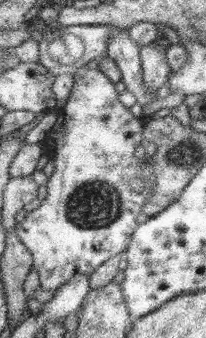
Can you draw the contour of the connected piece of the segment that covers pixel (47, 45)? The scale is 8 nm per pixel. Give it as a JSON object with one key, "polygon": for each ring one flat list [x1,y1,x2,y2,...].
{"polygon":[[70,25,49,26,43,32,43,39,38,44,38,62,44,65,57,78,64,73,72,74,80,67,103,55,107,49,108,39,122,28,111,25]]}

